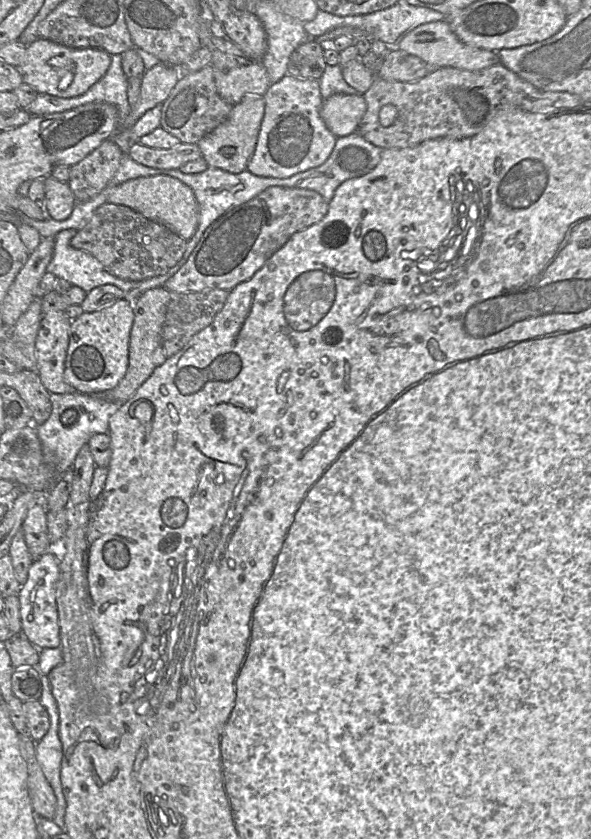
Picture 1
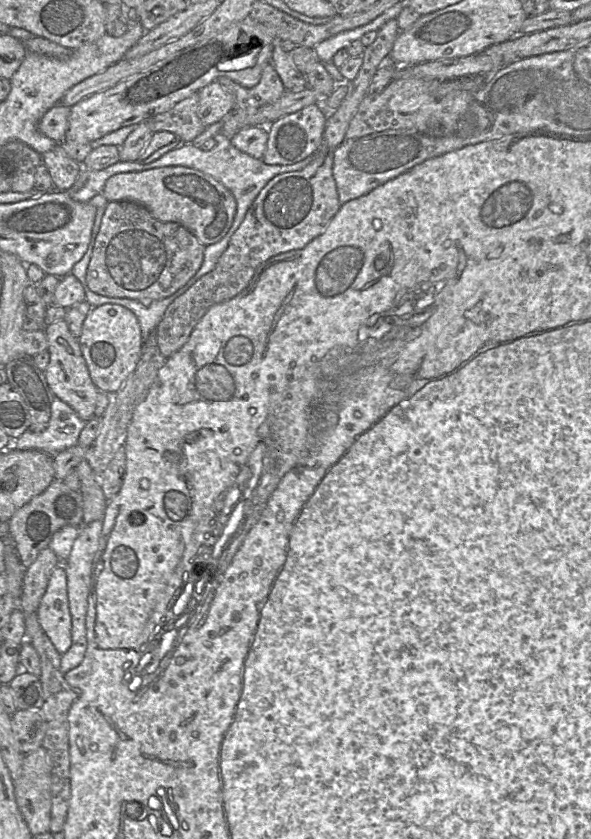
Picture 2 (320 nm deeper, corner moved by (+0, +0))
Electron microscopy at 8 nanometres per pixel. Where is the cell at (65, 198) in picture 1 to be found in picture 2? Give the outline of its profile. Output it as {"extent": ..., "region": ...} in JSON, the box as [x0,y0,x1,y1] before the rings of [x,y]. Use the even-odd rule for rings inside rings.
{"extent":[42,143,83,191],"region":[[[57,143],[49,152],[42,155],[42,163],[47,167],[53,188],[59,191],[69,191],[82,170],[83,166],[71,159]]]}

